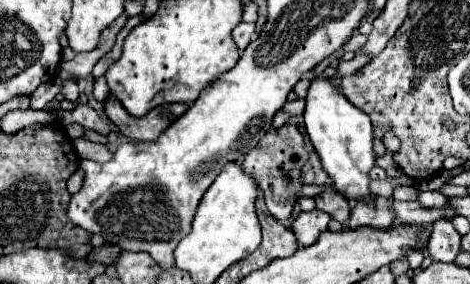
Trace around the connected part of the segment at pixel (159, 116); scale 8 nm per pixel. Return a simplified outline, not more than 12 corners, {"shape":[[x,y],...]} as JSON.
{"shape":[[113,96],[105,100],[109,120],[125,136],[157,140],[187,104],[161,104],[143,118],[125,114]]}

